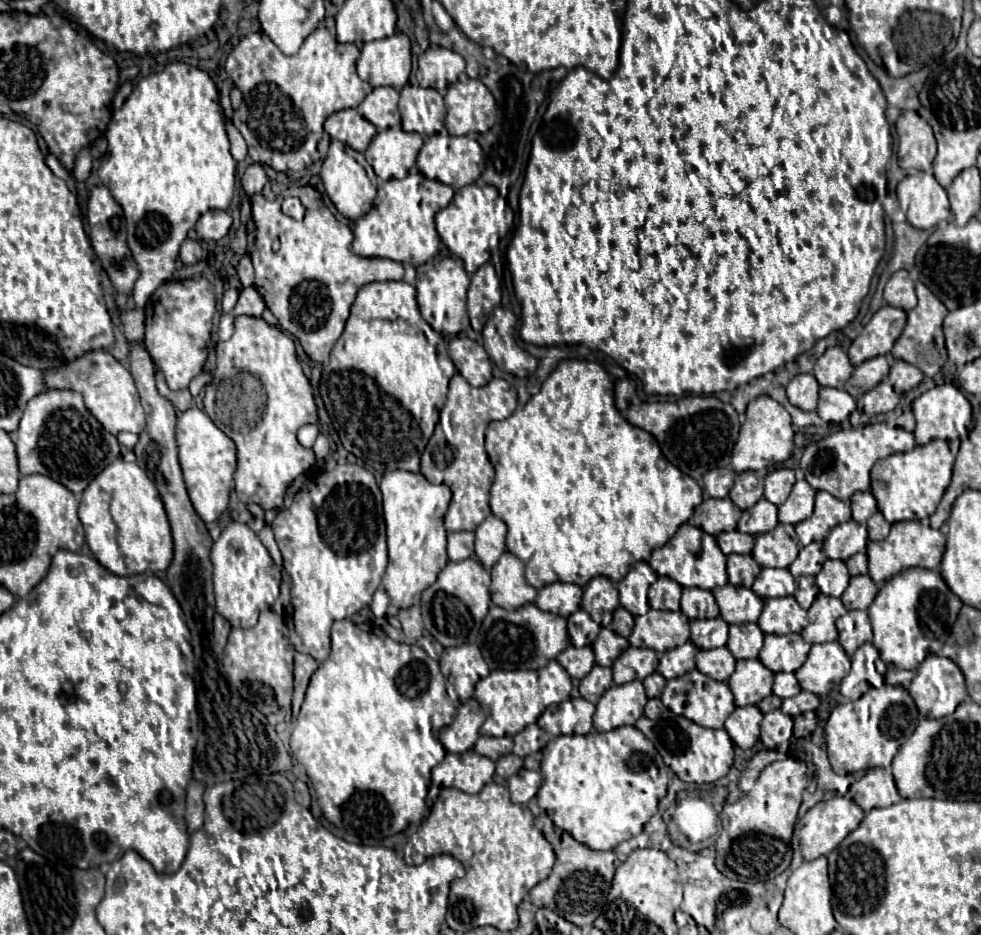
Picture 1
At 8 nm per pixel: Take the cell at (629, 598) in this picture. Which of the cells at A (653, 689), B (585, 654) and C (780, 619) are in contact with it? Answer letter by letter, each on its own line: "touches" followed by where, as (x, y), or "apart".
A: apart
B: apart
C: apart

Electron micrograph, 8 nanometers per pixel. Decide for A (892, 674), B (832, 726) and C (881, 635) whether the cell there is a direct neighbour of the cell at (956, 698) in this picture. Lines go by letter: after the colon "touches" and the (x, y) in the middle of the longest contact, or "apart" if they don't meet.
A: touches (913, 679)
B: touches (914, 702)
C: touches (923, 660)

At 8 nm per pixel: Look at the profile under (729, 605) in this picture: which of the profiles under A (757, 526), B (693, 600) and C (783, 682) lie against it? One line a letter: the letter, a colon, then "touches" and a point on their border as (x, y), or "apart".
A: apart
B: touches (716, 602)
C: apart

